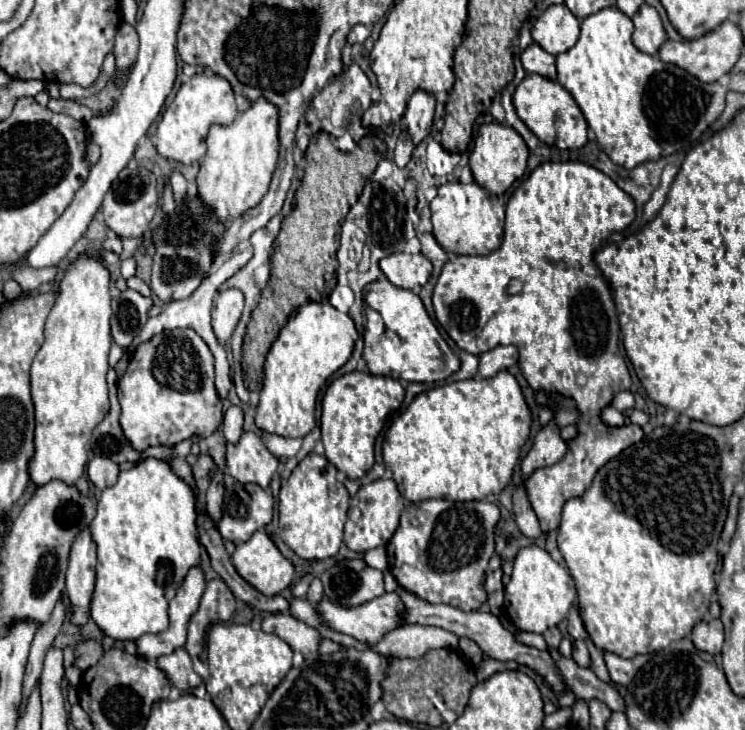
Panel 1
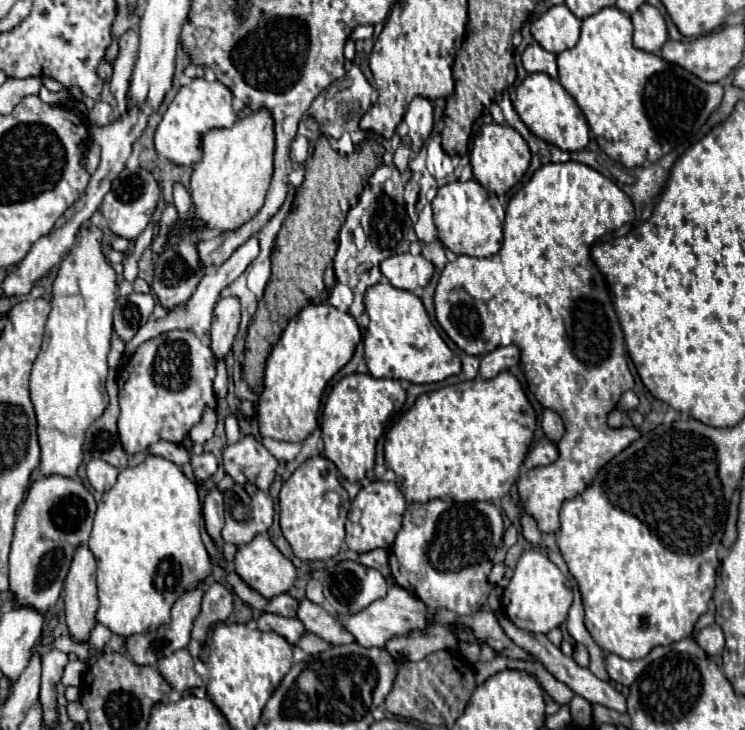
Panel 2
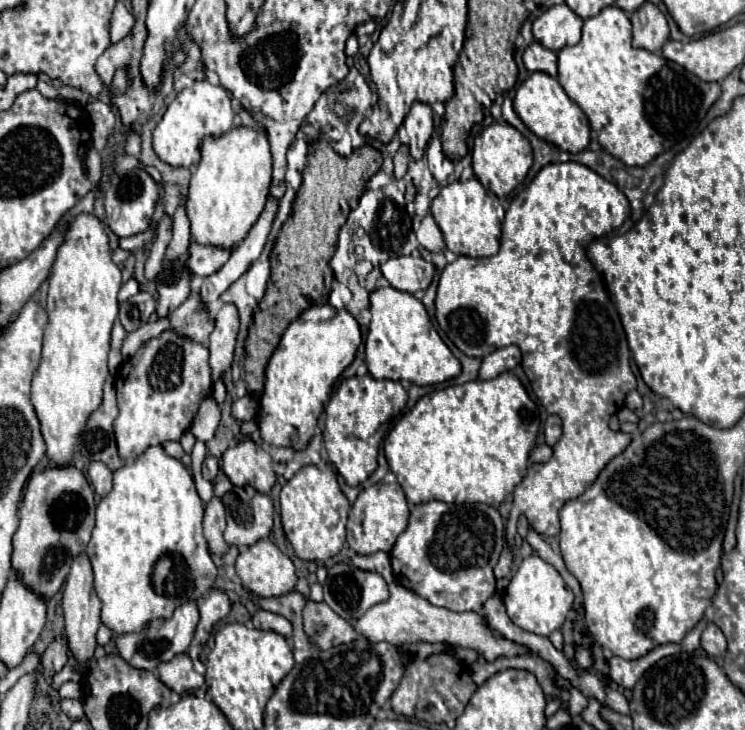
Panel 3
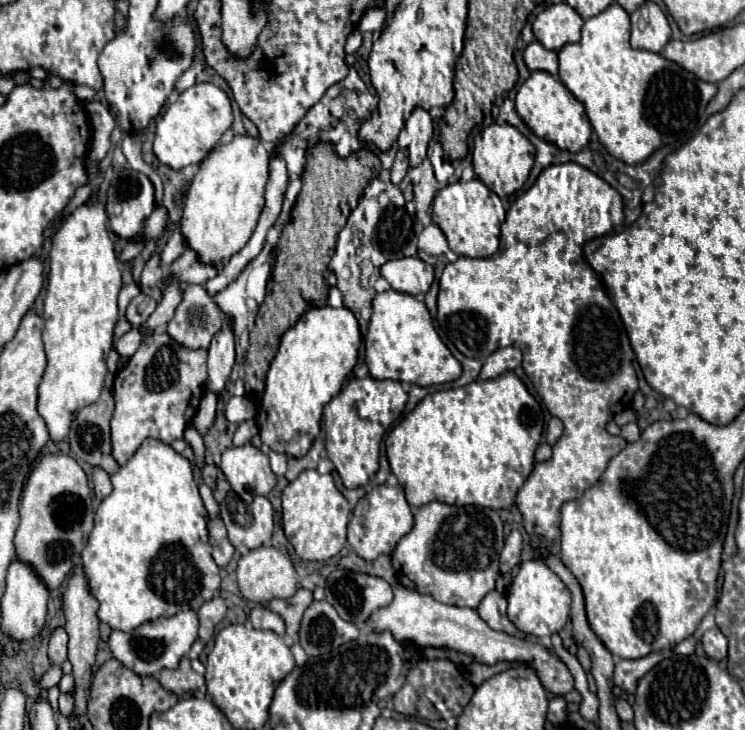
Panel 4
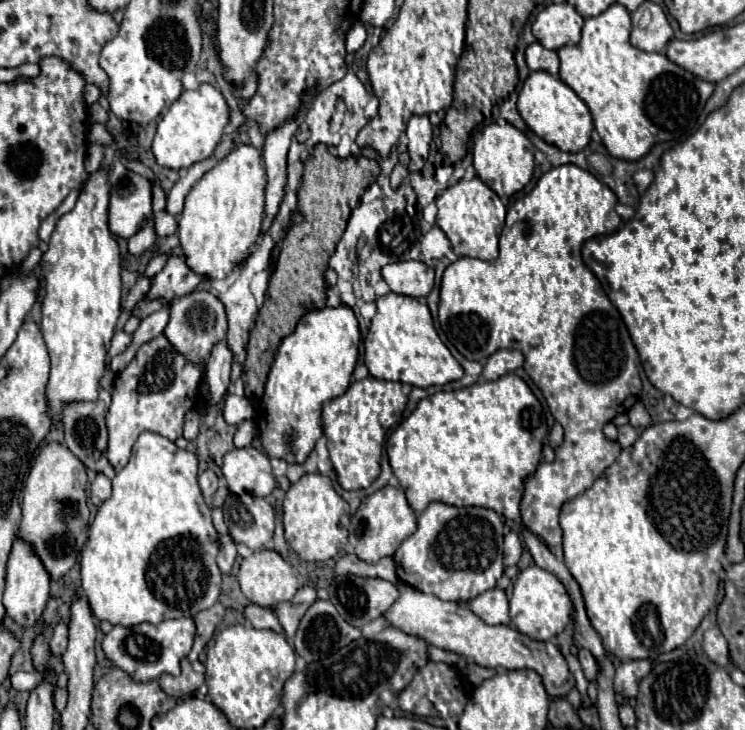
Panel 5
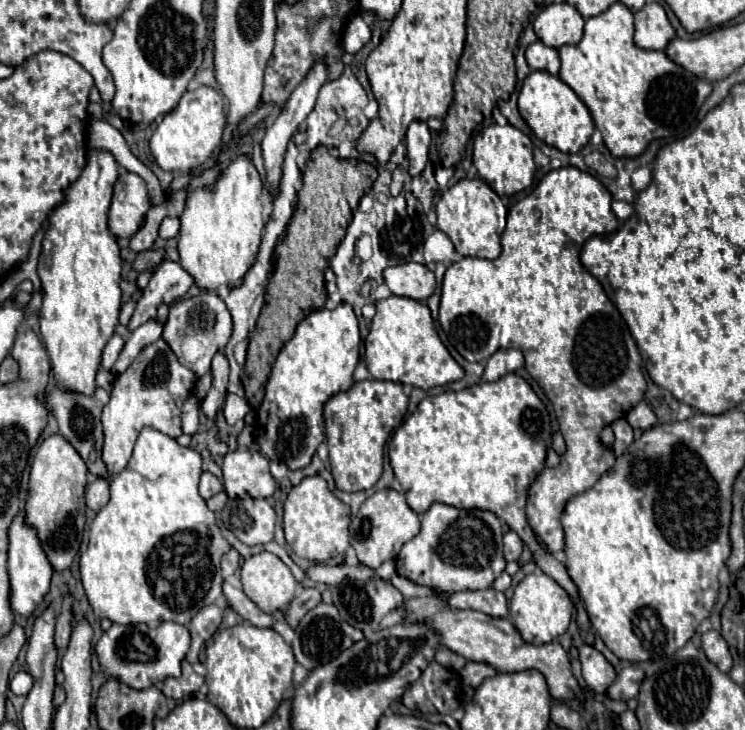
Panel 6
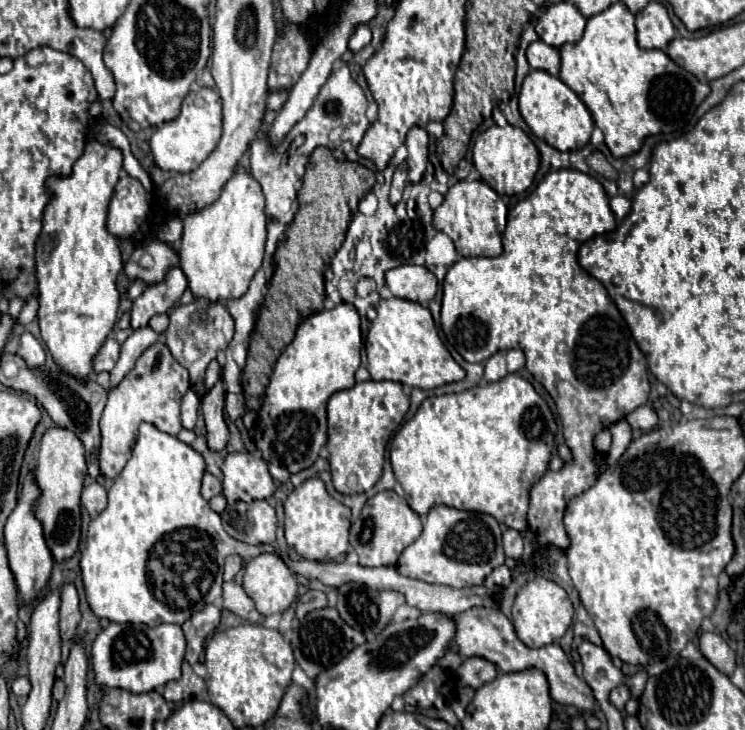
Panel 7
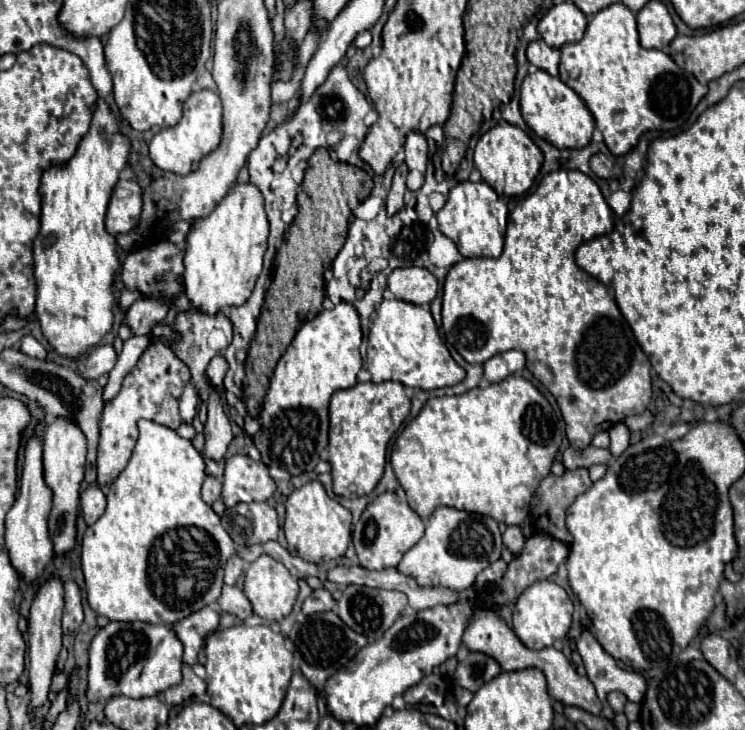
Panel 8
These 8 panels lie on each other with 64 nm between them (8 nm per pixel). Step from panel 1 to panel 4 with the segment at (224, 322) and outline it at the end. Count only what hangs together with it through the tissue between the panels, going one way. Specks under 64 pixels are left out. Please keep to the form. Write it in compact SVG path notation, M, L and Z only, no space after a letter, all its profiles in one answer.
M224 322L224 328L220 330L220 334L212 338L212 344L208 348L208 390L220 396L230 378L232 366L234 366L234 338L230 324Z

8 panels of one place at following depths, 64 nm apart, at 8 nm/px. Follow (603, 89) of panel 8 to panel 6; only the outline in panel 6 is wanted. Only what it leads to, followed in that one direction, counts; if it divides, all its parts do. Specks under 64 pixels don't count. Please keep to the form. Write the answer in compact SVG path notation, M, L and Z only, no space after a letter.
M616 2L606 12L586 20L584 38L578 44L562 46L558 50L560 60L562 60L560 78L588 106L596 128L604 136L604 144L616 158L640 156L646 150L648 142L654 138L684 136L688 130L692 130L702 102L712 92L710 82L700 80L688 70L684 70L682 66L674 64L664 52L650 52L650 50L638 48L634 44L634 24L632 22L634 22L632 12L622 2Z

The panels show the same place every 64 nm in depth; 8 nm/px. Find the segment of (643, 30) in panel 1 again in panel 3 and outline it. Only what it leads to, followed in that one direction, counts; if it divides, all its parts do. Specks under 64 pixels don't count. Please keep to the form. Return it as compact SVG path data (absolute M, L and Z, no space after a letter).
M644 2L640 10L632 12L630 22L632 22L632 46L634 48L660 52L666 40L670 38L666 16L652 2Z

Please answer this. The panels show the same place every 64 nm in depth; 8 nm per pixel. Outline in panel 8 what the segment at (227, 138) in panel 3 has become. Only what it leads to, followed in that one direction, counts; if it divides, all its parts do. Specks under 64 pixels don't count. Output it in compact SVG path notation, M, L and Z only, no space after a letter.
M236 184L222 198L222 202L214 208L214 212L208 218L194 222L192 234L188 234L188 242L184 250L186 252L184 254L184 266L186 266L184 292L190 300L190 308L214 316L232 306L242 306L250 298L256 286L256 280L262 272L262 256L266 252L266 242L268 242L268 220L262 206L262 194L252 184L244 184L244 186Z

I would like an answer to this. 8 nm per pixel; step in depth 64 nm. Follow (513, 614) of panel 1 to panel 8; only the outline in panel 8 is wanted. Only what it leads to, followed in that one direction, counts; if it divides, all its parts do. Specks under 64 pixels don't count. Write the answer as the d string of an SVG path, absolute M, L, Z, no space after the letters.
M540 580L534 582L528 590L520 594L516 600L516 612L514 612L514 634L524 642L524 646L532 650L540 650L546 646L552 646L556 640L562 640L572 624L572 600L564 592L562 586L558 586L552 580Z

